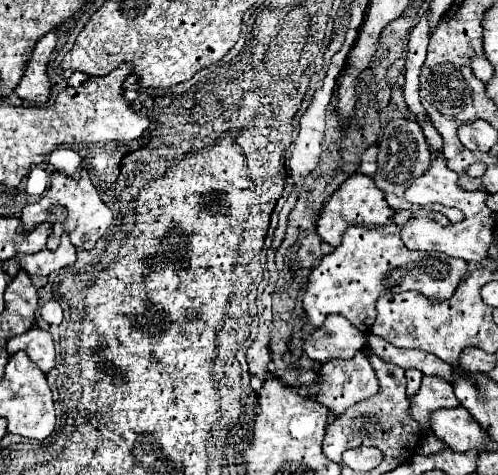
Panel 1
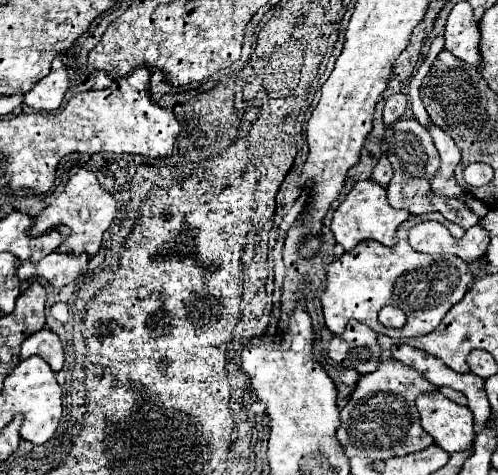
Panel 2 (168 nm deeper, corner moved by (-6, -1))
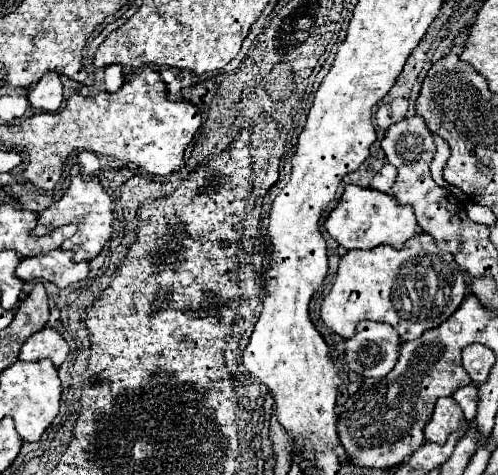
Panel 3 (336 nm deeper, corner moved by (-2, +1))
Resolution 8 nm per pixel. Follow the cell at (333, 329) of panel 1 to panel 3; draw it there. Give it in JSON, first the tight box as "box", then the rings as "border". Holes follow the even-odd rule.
{"box":[345,322,401,378],"border":[[[359,322],[357,334],[345,342],[345,360],[361,376],[383,378],[399,358],[401,338],[385,322]]]}

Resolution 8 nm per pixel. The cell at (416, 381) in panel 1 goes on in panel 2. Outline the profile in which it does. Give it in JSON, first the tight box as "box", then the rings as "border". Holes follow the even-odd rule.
{"box":[415,390,475,454],"border":[[[439,390],[419,394],[415,404],[421,416],[421,426],[445,452],[453,454],[473,446],[475,422],[473,412],[467,406],[451,402]]]}

